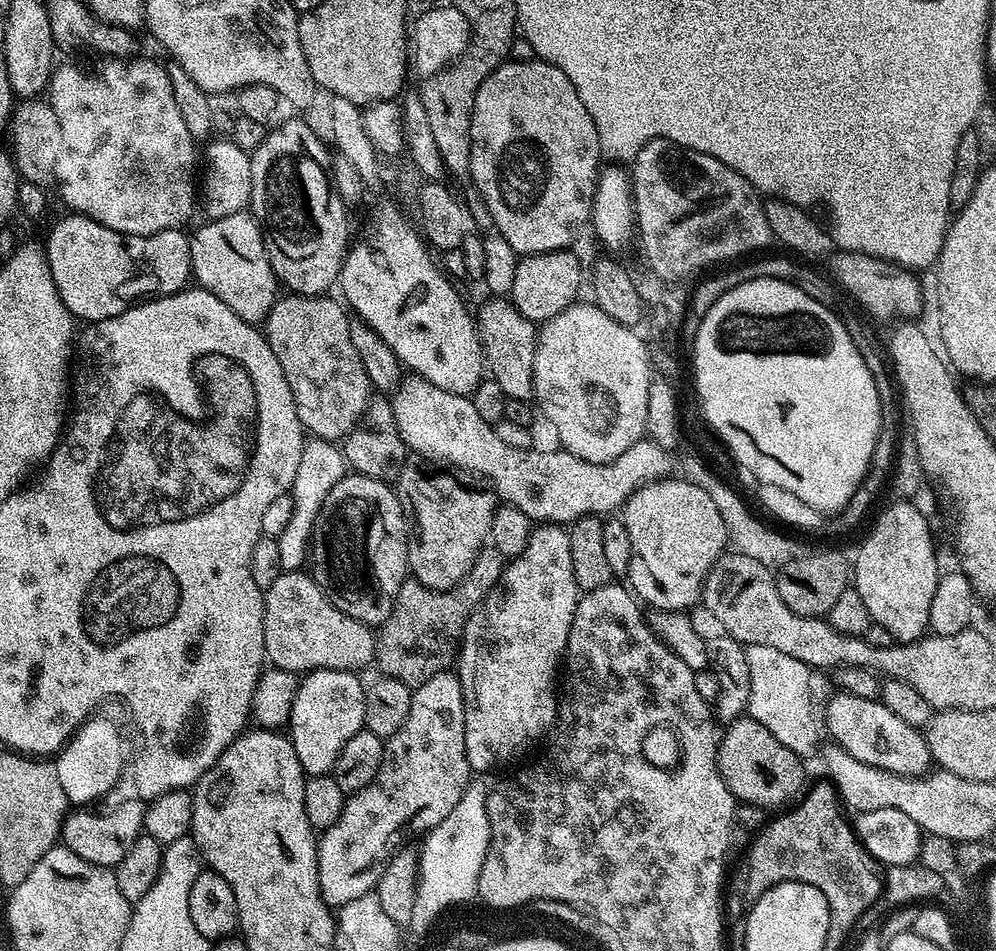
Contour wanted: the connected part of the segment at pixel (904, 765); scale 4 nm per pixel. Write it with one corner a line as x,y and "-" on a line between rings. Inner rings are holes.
841,690
836,694
829,698
824,716
822,712
822,724
828,727
832,735
829,736
831,743
854,754
858,762
866,762
899,776
922,776
933,767
934,761
921,729
902,722
898,714
890,714
890,710
879,699
867,700

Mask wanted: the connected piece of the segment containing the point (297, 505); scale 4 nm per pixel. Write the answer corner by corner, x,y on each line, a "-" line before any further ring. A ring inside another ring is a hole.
309,437
303,446
301,461
290,489
294,502
294,514
286,524
286,529
277,537
279,542
279,560
285,571
301,569
308,558
312,532
316,527
321,506
325,504
330,490
346,475
346,461
343,451
331,440

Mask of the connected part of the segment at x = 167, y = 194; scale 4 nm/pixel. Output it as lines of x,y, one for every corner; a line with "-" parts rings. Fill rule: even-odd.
129,58
125,61
113,59
112,64
105,72
97,76
83,76
72,64
64,64
55,69
50,81
50,103
54,113
58,116
61,127
61,153
54,173
54,183
60,187
60,196
64,199
65,209
73,213
89,216
94,222
106,226
115,232
121,232
123,236
149,236
158,234
162,230
171,228
183,229
184,223
192,216
192,207
198,204
198,152
196,156
197,141
186,130
186,122
182,118
182,110
174,98
172,79
168,77
168,68
160,65
156,60
140,60
141,58

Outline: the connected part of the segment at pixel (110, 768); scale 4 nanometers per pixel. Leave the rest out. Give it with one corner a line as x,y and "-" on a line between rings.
83,722
68,743
61,747
54,763
62,790
73,805
86,806
90,800
109,795
120,764
120,748
114,728
108,722

